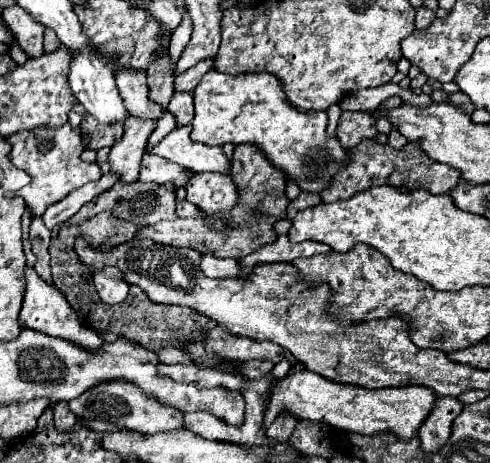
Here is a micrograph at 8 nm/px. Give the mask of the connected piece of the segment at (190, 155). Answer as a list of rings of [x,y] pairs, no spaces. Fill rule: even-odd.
[[[178,126],[172,130],[172,134],[164,136],[152,152],[196,172],[220,172],[230,176],[230,160],[222,148],[192,142],[190,126]]]

